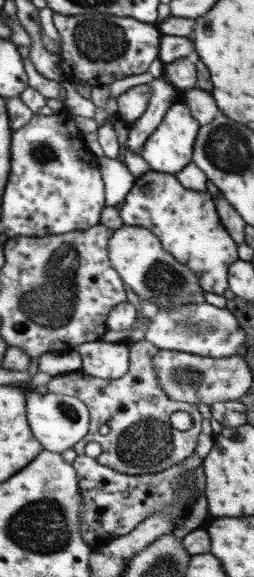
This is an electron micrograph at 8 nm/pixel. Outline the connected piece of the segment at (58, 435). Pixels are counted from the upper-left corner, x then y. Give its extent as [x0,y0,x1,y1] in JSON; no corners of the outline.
[28,389,90,453]

